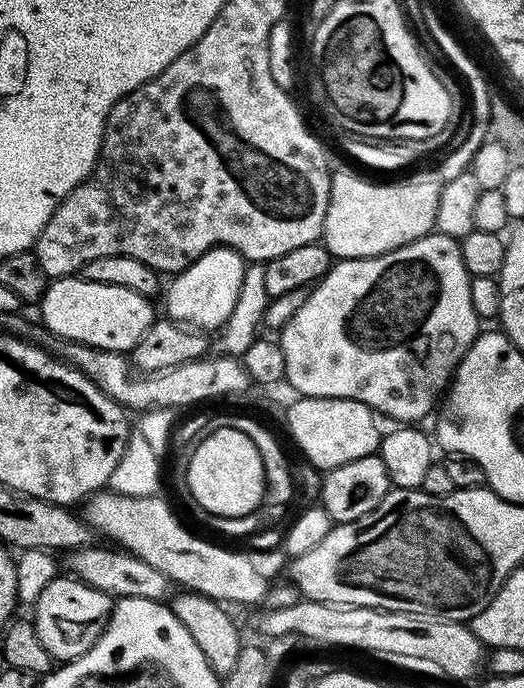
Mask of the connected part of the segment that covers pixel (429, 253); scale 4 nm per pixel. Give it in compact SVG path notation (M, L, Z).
M435 230L381 256L333 263L327 274L309 291L306 302L302 302L302 307L296 311L294 318L290 318L290 322L286 322L284 327L279 329L278 343L282 355L286 357L286 374L284 375L286 384L304 398L313 396L335 400L357 400L381 417L389 416L390 419L396 420L392 422L420 422L423 416L431 417L438 401L445 395L448 385L451 384L452 376L456 373L460 360L466 354L466 350L470 350L470 346L475 342L482 328L482 321L474 314L474 305L470 302L471 281L472 277L468 275L466 266L462 262L460 242L453 236L447 236Z

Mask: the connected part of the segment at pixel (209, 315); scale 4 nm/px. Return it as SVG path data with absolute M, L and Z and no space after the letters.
M211 248L192 261L189 268L171 277L172 285L169 286L168 297L164 300L168 307L167 315L197 330L223 329L224 323L230 318L230 310L234 310L234 302L238 302L238 290L242 290L245 267L244 257L232 248Z

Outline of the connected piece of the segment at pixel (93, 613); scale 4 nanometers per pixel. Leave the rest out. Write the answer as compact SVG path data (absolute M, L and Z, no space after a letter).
M55 578L50 581L34 605L34 623L38 638L42 638L42 646L50 650L52 659L56 662L76 660L86 654L86 650L90 650L104 633L108 617L112 615L113 597L82 583L79 578L71 579Z

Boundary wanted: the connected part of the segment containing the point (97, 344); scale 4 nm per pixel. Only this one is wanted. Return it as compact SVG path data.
M79 275L62 276L53 279L44 292L38 305L44 324L56 336L64 340L73 340L76 344L89 344L89 349L101 352L118 352L128 354L136 347L136 343L150 330L154 319L153 301L134 290L126 290L126 286L114 286L102 282L90 282Z

